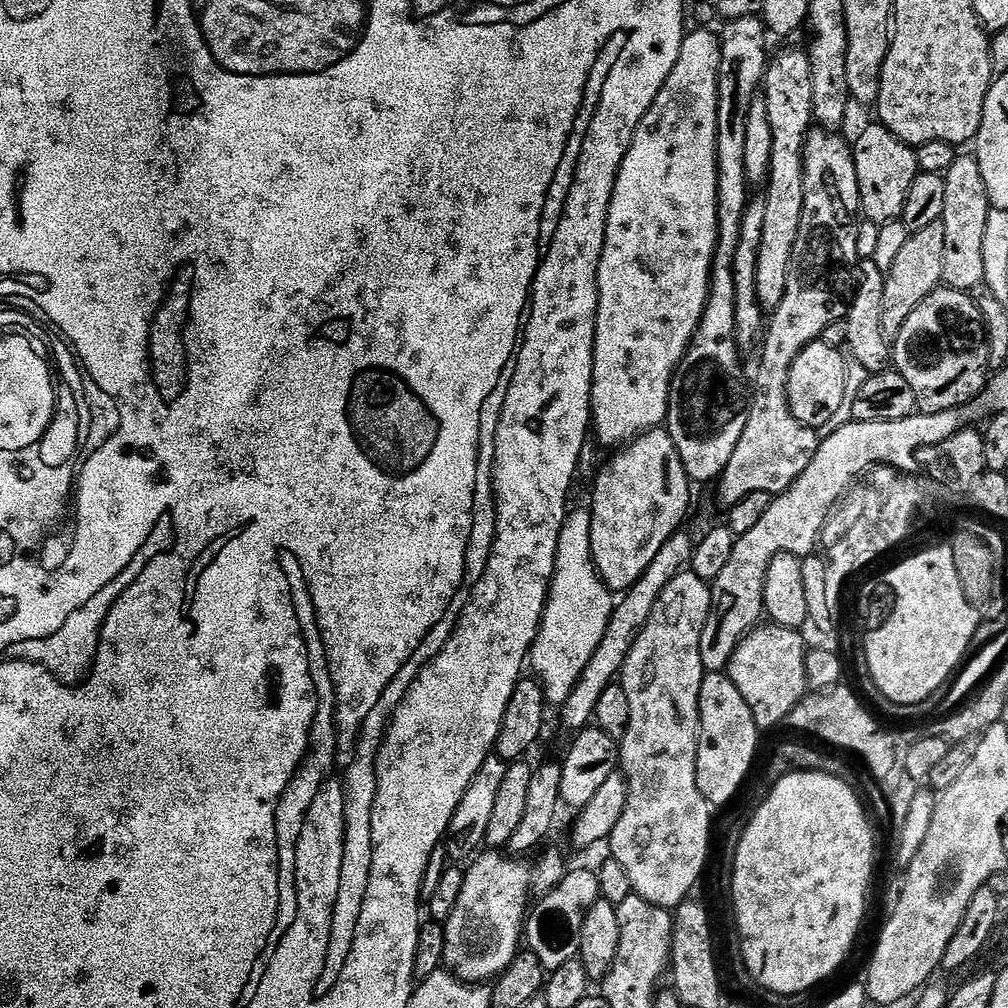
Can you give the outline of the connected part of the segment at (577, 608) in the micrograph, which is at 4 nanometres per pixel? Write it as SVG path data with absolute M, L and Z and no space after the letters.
M587 507L575 508L564 518L558 538L552 587L548 590L548 602L544 605L540 630L530 653L530 668L536 671L534 676L544 690L544 699L549 705L556 706L566 703L574 686L580 681L582 670L586 670L594 650L598 650L598 642L602 642L606 634L614 607L613 593L600 580L592 560L591 511Z

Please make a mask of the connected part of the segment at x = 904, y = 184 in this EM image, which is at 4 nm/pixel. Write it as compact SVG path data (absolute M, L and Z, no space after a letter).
M873 122L864 128L851 145L854 170L858 174L858 194L860 195L860 212L864 220L875 224L888 224L899 220L906 194L918 174L916 153L913 145L904 144L888 128L879 122Z

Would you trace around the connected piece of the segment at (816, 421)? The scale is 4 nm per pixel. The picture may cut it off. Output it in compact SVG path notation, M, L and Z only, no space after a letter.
M817 342L808 344L802 350L802 354L798 354L798 358L794 358L794 366L790 366L790 376L788 378L788 406L796 421L805 428L823 429L823 424L831 425L836 415L840 412L840 407L845 407L846 392L844 396L844 387L848 384L848 372L844 369L845 353L839 352L836 348L831 348L825 342Z

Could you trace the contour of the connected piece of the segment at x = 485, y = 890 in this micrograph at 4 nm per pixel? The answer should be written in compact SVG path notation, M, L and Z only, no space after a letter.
M484 850L471 861L473 864L469 868L467 866L464 872L464 881L458 900L454 903L454 908L450 910L448 920L442 924L444 929L443 967L466 984L484 984L499 976L506 970L506 966L510 966L510 962L514 962L516 953L522 948L524 922L530 908L528 896L530 897L532 886L532 868L524 865L523 859L513 858L508 854L503 856L504 854L500 850Z

